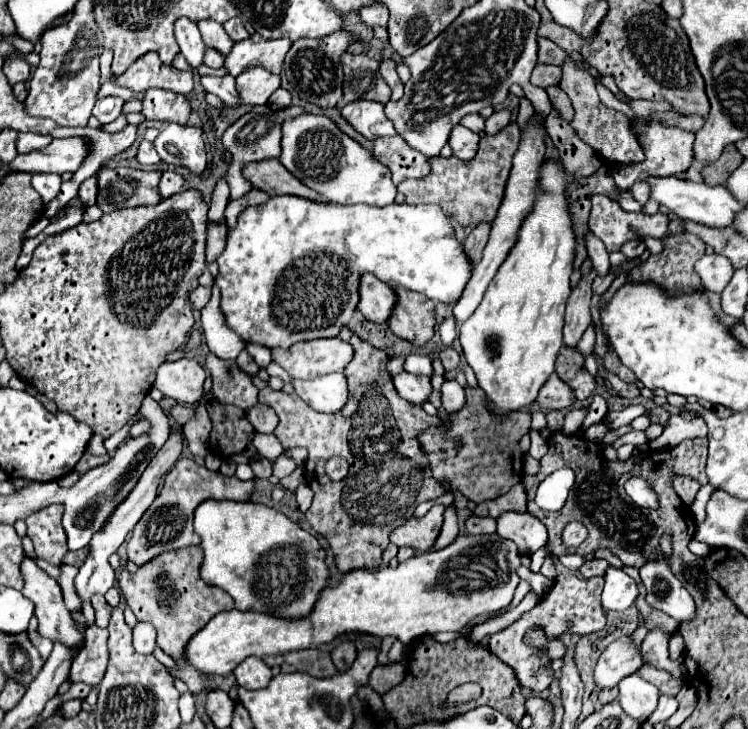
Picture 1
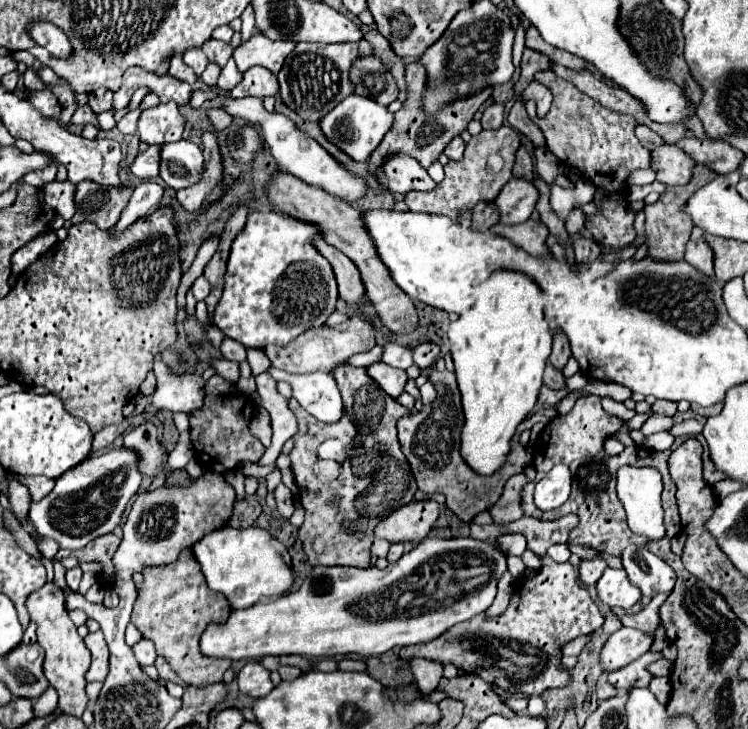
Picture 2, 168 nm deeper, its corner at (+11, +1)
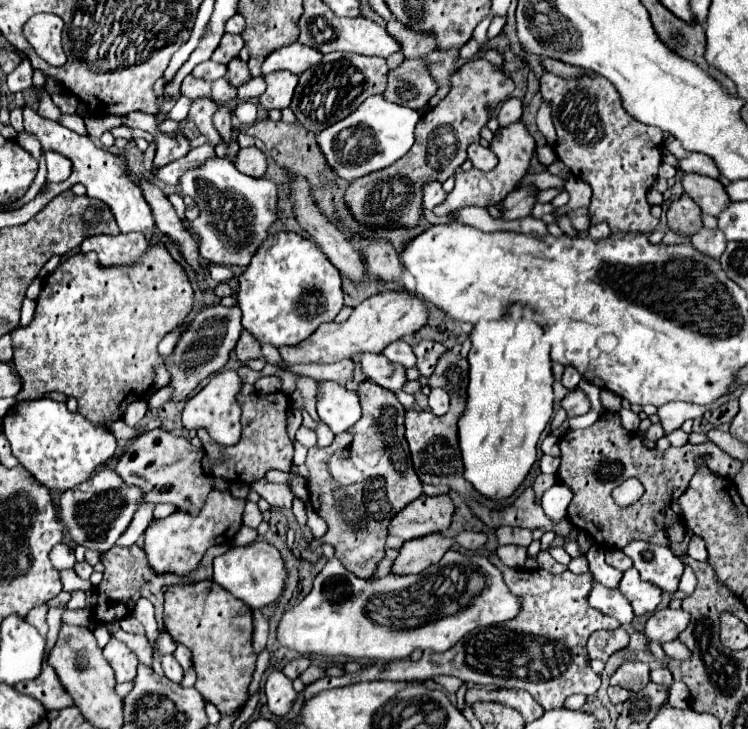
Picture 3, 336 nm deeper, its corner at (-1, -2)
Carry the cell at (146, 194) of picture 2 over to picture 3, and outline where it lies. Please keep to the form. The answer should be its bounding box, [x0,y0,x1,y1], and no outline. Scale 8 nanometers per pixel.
[80,234,148,266]

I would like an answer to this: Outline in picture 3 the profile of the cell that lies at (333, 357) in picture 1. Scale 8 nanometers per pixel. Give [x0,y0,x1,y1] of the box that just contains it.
[278,288,428,364]

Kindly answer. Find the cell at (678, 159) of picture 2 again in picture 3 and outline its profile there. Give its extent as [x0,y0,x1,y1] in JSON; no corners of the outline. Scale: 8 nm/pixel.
[682,174,730,216]

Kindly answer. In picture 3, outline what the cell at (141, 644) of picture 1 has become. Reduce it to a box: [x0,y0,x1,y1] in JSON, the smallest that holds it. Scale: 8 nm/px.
[162,656,184,684]

